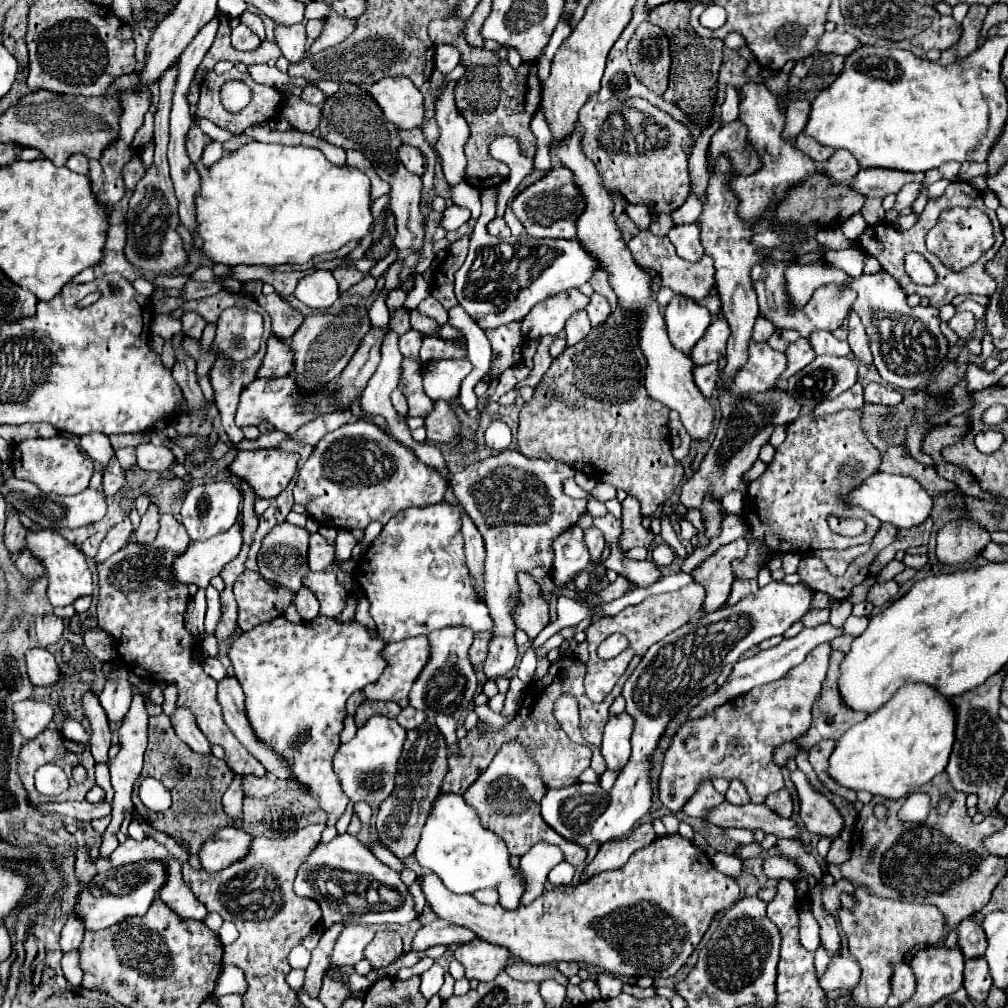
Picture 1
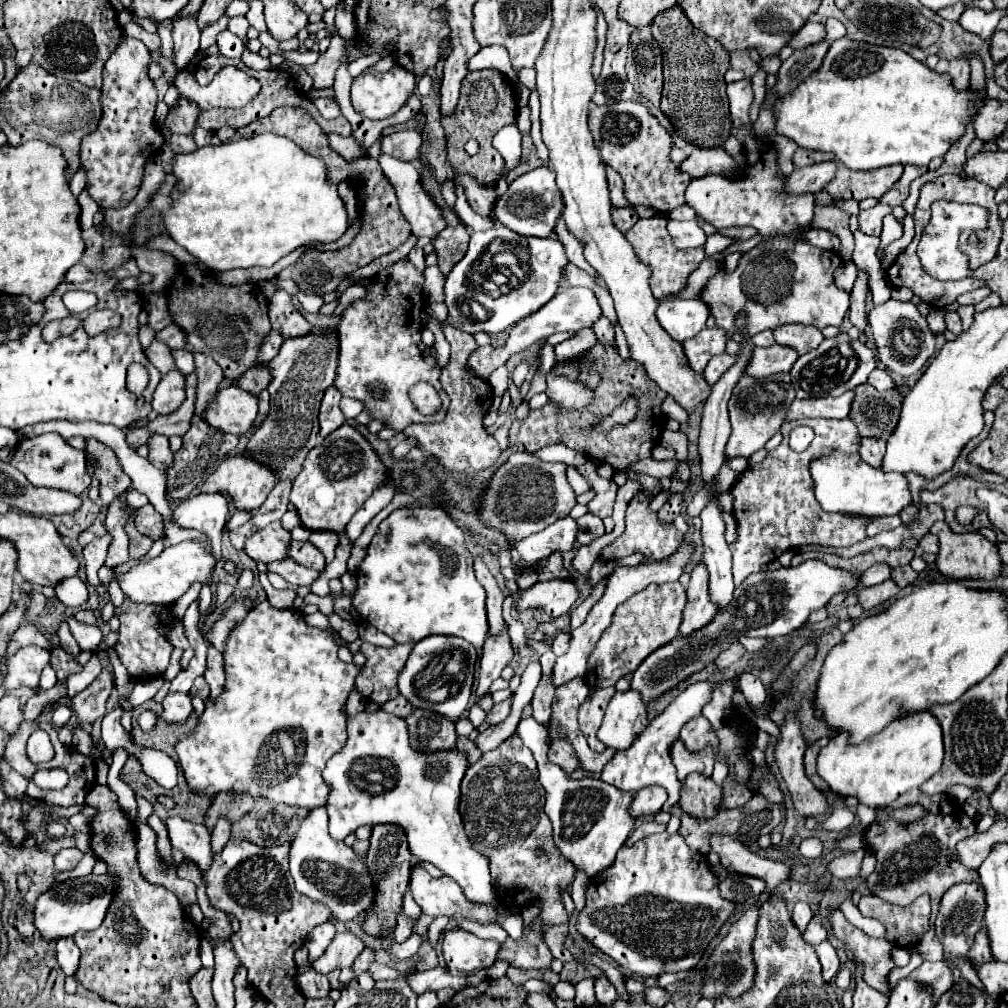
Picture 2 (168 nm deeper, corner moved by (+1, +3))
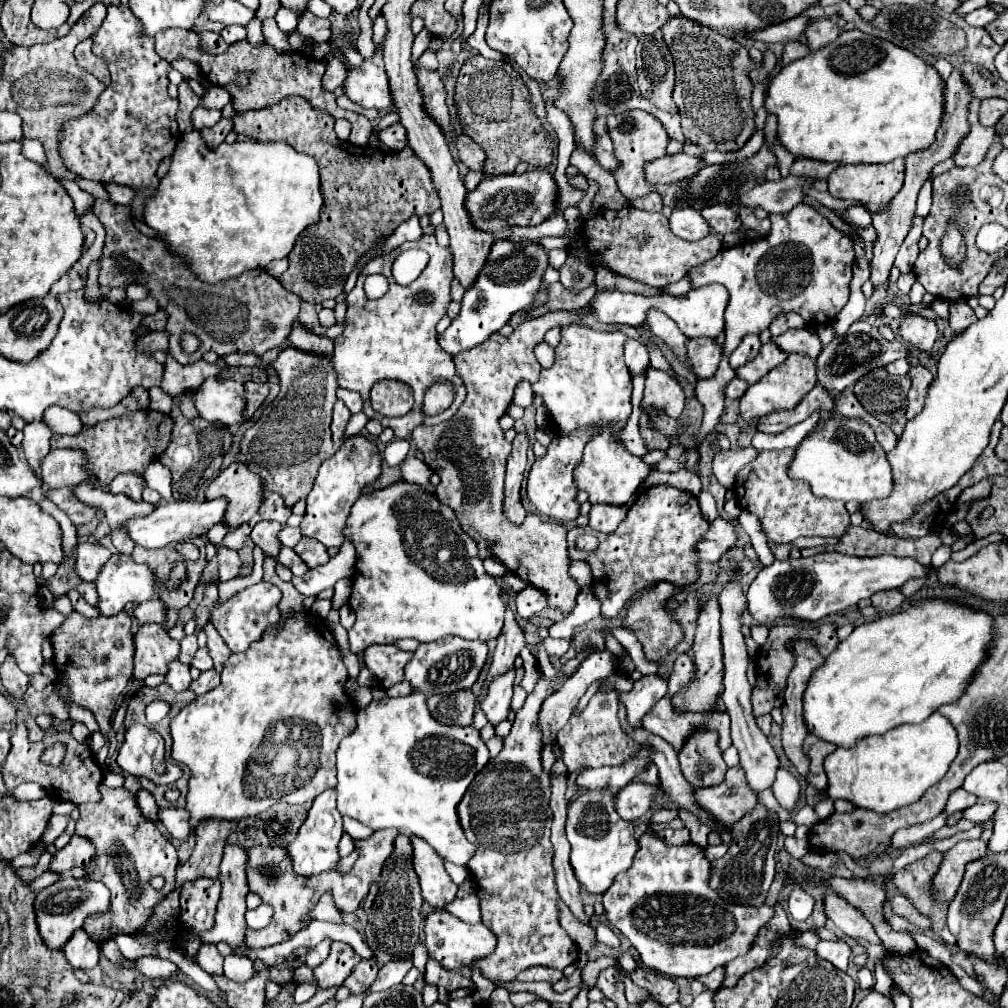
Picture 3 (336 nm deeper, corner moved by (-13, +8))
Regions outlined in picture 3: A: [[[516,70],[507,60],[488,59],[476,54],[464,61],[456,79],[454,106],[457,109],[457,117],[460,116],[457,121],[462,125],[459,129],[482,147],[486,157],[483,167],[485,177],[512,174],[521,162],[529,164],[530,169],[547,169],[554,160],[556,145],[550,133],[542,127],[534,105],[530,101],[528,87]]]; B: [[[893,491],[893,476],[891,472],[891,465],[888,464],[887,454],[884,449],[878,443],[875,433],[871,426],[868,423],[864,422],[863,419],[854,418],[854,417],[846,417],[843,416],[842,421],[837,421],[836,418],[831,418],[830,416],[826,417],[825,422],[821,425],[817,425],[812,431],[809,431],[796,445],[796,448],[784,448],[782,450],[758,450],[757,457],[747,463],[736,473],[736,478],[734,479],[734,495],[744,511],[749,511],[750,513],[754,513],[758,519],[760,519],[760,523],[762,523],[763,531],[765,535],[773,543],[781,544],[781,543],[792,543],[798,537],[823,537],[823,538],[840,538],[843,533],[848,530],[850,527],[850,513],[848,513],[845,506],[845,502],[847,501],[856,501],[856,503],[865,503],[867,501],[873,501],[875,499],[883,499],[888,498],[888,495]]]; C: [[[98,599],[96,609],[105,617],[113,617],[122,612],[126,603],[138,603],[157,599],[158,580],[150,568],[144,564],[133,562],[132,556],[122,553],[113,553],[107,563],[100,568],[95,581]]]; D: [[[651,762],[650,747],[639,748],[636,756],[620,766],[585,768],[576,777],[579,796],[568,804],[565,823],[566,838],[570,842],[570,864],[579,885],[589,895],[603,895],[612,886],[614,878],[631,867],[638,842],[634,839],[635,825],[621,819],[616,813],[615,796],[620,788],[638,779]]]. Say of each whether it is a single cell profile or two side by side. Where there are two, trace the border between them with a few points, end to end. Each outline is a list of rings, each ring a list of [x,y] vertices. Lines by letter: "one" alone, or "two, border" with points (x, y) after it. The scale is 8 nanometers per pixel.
A: one
B: two, border (794, 448), (786, 469), (787, 473), (794, 479), (804, 480), (817, 496), (844, 502)
C: one
D: two, border (579, 791), (581, 789), (602, 789), (608, 787), (615, 792)

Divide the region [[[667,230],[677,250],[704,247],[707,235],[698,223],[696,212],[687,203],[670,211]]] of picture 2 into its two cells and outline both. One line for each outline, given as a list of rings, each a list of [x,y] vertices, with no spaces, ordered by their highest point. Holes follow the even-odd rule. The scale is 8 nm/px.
[[[687,203],[683,204],[681,207],[675,208],[674,211],[670,211],[667,216],[676,221],[698,219],[696,212]]]
[[[668,219],[667,230],[677,250],[701,248],[707,240],[707,235],[700,227],[698,219],[685,221]]]

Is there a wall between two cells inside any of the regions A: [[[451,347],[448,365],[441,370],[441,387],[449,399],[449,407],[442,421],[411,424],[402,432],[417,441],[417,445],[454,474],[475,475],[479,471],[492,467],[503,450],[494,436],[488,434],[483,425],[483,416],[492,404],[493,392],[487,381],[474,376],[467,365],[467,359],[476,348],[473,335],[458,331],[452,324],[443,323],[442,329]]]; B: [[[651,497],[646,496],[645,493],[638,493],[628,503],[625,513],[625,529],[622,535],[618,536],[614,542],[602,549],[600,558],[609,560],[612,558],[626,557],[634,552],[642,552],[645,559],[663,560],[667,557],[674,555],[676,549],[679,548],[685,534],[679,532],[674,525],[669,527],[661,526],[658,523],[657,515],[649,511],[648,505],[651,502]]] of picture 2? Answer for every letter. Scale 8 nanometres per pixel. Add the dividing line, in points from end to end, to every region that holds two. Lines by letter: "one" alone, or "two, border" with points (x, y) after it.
A: one
B: one

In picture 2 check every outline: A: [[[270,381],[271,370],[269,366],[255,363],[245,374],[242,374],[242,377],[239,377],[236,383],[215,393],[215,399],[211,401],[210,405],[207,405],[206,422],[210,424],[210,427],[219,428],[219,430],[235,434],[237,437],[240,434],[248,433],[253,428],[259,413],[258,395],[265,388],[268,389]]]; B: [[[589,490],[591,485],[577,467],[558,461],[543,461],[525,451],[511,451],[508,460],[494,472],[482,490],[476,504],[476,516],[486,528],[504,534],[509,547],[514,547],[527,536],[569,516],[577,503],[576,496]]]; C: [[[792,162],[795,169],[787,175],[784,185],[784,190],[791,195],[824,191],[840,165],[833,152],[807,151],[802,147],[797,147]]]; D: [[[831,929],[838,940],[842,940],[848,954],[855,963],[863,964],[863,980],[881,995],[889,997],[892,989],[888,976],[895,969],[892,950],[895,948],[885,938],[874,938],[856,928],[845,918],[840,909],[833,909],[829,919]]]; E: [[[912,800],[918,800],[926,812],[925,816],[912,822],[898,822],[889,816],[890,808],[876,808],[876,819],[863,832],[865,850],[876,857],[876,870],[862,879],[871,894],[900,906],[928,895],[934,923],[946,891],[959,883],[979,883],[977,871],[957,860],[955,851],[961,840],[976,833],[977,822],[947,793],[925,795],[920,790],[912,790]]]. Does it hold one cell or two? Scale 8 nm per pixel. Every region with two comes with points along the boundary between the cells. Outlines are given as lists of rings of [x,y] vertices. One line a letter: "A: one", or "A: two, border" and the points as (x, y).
A: two, border (234, 383), (246, 390), (257, 395)
B: two, border (568, 466), (566, 469), (567, 482), (577, 494)
C: two, border (835, 159), (815, 164), (795, 169)
D: one
E: one

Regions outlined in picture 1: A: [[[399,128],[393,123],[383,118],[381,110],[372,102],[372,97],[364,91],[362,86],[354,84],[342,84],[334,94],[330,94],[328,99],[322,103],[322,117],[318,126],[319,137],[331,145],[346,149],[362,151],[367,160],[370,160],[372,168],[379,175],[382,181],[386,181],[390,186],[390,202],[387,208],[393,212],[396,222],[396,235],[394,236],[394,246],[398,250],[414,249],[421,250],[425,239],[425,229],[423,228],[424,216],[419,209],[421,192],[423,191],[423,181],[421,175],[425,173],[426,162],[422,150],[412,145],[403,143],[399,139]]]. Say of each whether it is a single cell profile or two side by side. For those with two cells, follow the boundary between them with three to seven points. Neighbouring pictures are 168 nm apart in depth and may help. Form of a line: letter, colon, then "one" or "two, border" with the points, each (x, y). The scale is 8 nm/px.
A: two, border (403, 143), (397, 149), (397, 158), (408, 170), (420, 176)

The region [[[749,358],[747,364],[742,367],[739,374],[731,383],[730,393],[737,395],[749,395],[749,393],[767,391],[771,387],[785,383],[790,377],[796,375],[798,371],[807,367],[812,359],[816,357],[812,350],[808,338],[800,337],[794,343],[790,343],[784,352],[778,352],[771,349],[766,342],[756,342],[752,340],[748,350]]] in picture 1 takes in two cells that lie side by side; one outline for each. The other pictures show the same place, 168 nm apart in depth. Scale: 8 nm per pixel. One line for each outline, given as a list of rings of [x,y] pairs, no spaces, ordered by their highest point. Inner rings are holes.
[[[800,337],[794,343],[786,347],[785,356],[787,356],[787,367],[779,377],[780,383],[785,383],[790,377],[796,375],[798,371],[807,367],[812,359],[816,357],[812,350],[808,338]]]
[[[752,340],[748,355],[747,364],[731,383],[730,393],[745,396],[780,385],[779,377],[787,367],[785,352],[771,349],[766,342]]]

